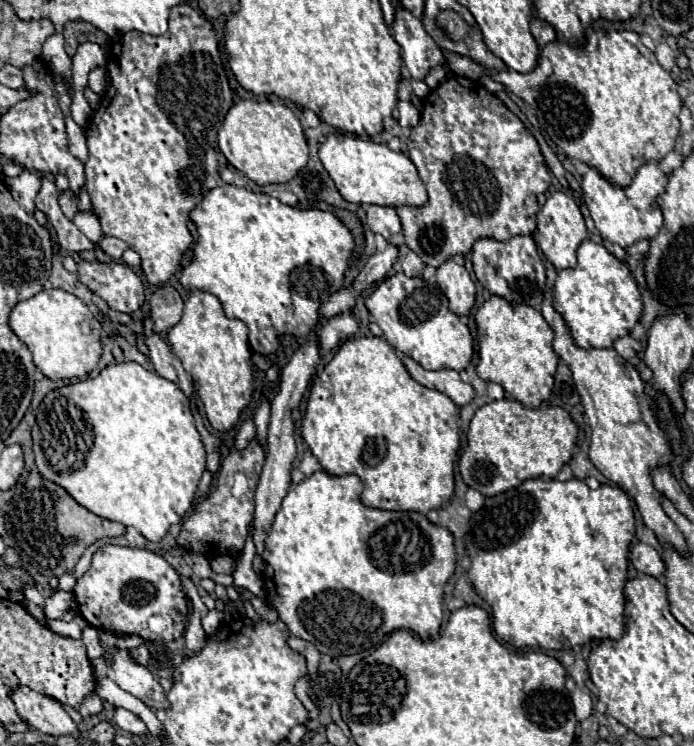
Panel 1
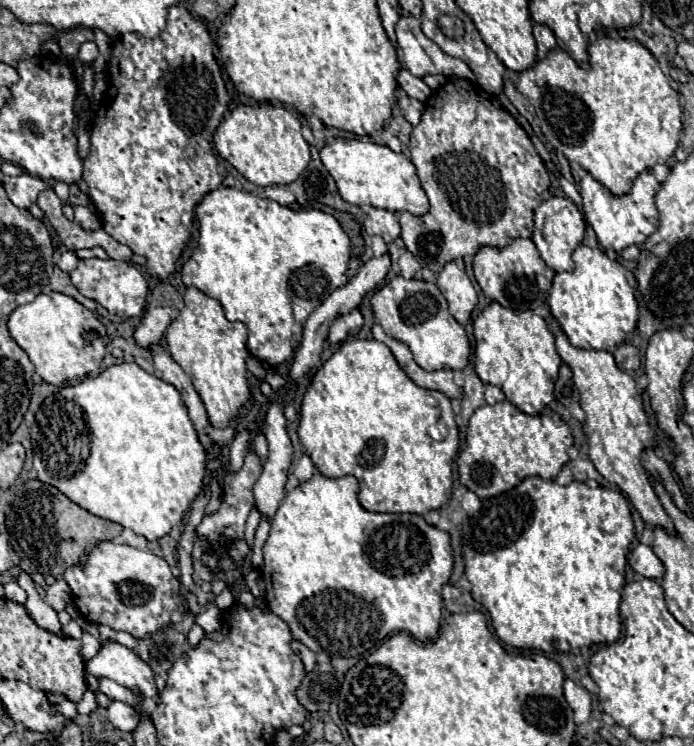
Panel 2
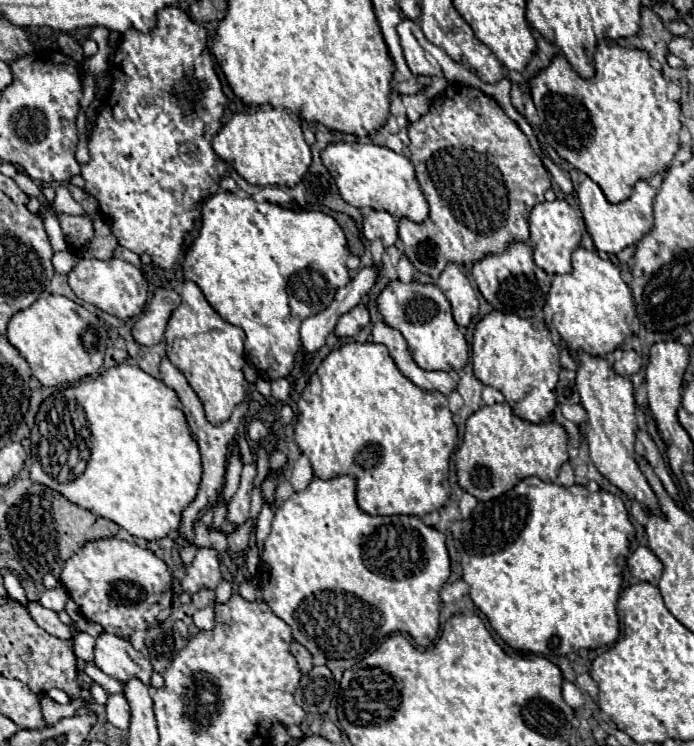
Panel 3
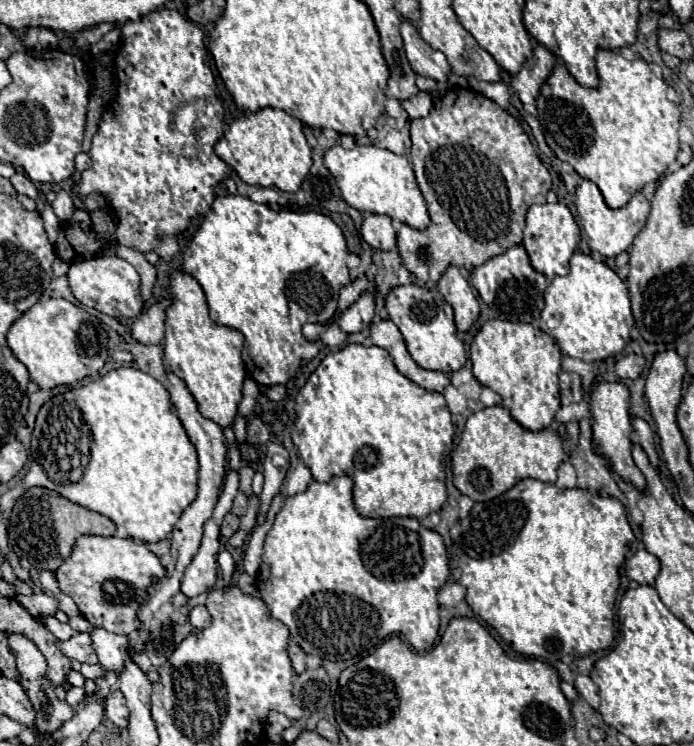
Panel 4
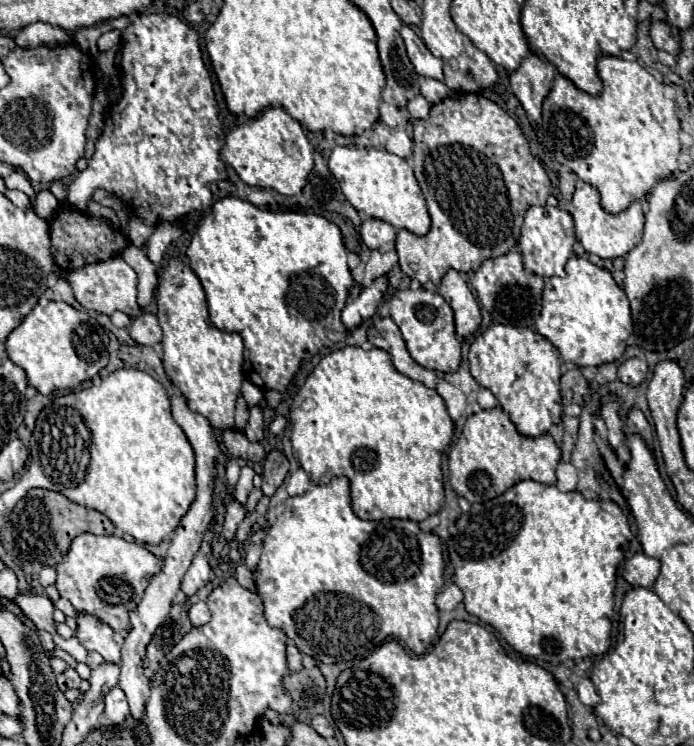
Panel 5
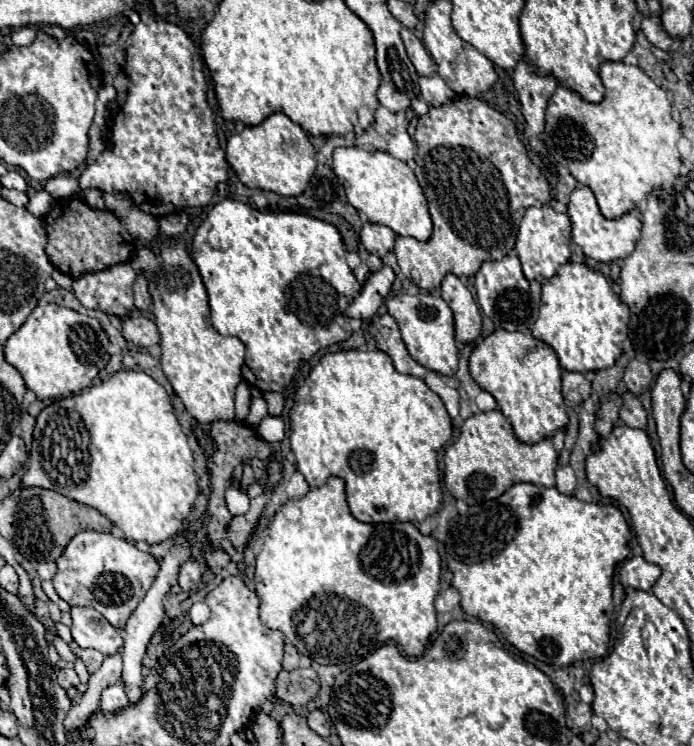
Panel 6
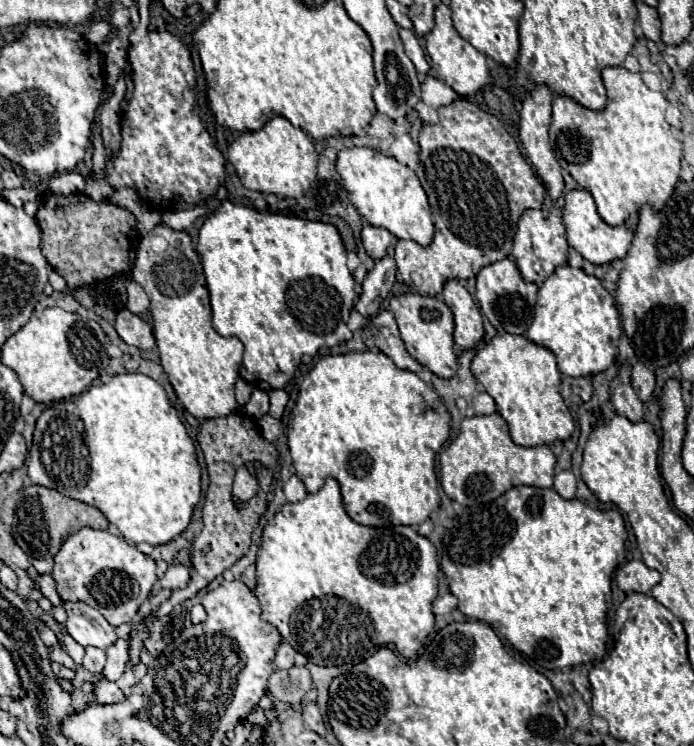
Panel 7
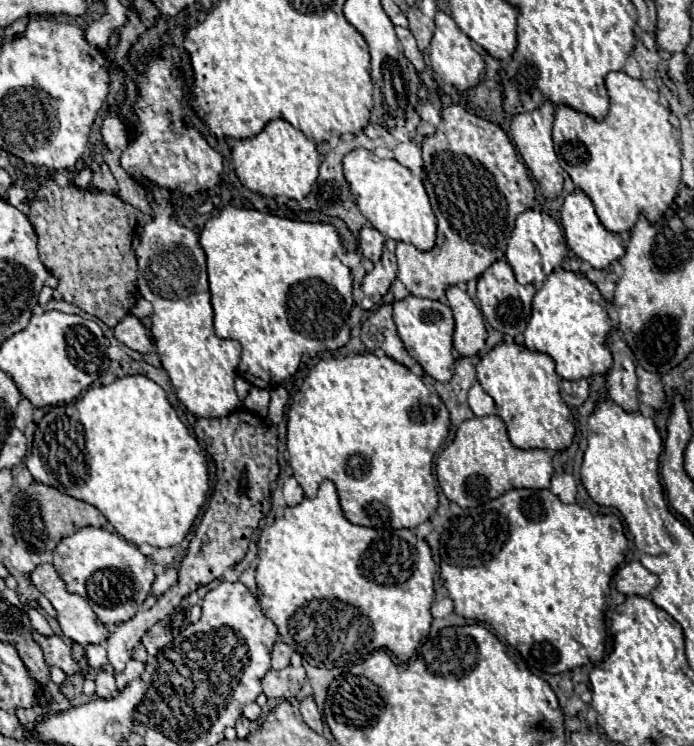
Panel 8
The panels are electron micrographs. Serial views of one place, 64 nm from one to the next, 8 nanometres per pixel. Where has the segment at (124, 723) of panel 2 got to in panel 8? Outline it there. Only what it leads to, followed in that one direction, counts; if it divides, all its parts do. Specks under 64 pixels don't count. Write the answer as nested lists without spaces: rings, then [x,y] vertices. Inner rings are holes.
[[[106,670],[96,672],[94,682],[96,682],[96,696],[100,696],[100,698],[116,696],[118,688],[116,688],[116,684],[114,684],[114,674],[112,674],[112,672],[106,672]]]

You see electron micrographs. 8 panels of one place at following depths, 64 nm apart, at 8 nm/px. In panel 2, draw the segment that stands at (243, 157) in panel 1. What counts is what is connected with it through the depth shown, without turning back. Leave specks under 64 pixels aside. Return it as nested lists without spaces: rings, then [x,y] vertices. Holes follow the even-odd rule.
[[[238,106],[214,134],[216,152],[256,186],[290,184],[310,162],[310,148],[300,132],[300,120],[284,106]]]

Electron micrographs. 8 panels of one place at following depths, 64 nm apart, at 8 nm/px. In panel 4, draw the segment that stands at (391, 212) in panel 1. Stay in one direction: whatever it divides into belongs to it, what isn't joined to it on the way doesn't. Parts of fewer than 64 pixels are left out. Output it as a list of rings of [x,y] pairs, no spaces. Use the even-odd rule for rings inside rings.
[[[366,214],[360,234],[376,250],[382,250],[382,252],[396,250],[396,230],[388,216]]]

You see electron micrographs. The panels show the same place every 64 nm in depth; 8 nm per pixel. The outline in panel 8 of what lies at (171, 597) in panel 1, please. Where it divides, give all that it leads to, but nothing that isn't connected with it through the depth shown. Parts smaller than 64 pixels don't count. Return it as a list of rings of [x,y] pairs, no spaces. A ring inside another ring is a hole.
[[[94,526],[80,528],[72,536],[62,538],[54,550],[52,564],[66,582],[66,588],[82,596],[104,624],[122,624],[130,620],[148,598],[150,586],[156,578],[152,572],[152,560],[140,554],[134,544]]]

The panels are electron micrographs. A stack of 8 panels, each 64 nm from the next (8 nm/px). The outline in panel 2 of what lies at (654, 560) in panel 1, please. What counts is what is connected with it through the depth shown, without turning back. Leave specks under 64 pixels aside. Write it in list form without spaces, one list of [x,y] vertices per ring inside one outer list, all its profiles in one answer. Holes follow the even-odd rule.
[[[638,544],[630,556],[628,556],[628,562],[632,566],[632,570],[644,578],[650,578],[650,580],[660,580],[664,576],[664,564],[660,562],[660,558],[654,554],[654,550],[650,546],[644,546],[644,544]]]

